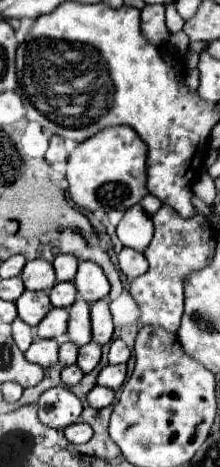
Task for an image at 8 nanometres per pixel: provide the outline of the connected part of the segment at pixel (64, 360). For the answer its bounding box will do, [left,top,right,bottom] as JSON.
[60,341,78,367]

